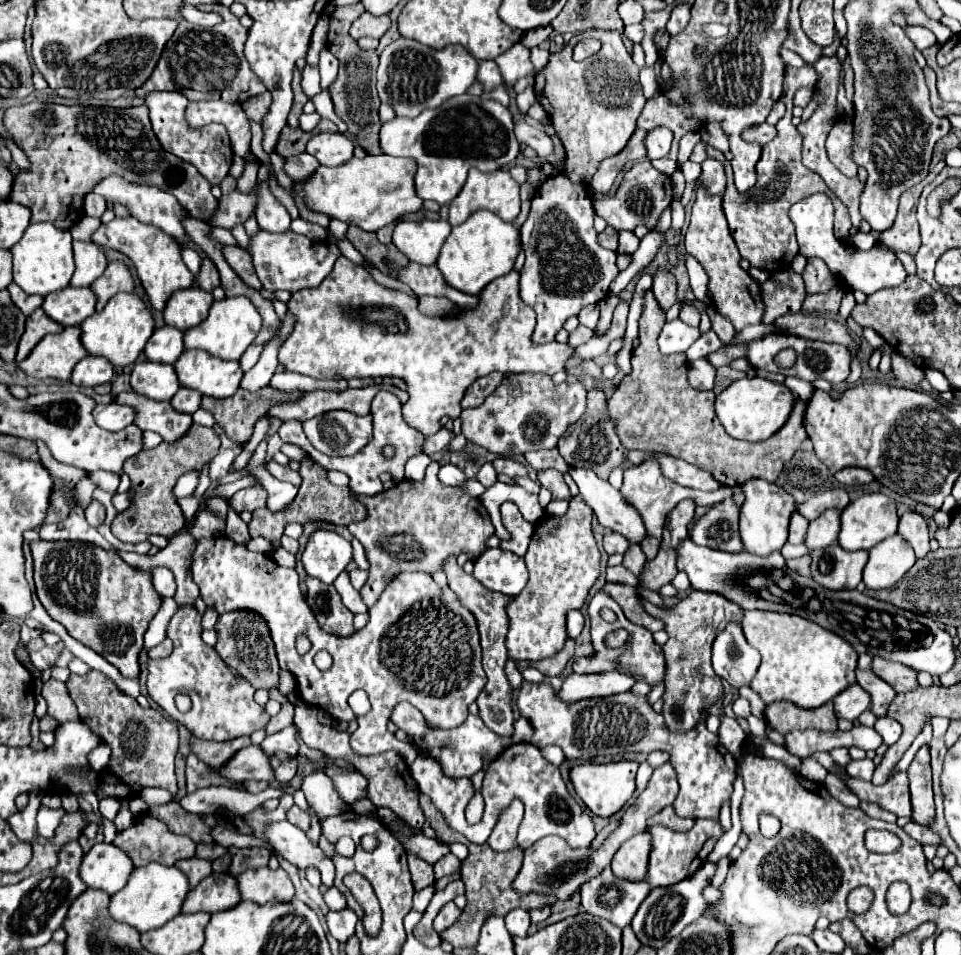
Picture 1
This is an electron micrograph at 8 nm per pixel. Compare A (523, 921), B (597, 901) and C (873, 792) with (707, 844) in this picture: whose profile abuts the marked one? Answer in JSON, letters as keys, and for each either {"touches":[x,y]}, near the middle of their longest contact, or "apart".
{"A":"apart","B":{"touches":[649,883]},"C":"apart"}

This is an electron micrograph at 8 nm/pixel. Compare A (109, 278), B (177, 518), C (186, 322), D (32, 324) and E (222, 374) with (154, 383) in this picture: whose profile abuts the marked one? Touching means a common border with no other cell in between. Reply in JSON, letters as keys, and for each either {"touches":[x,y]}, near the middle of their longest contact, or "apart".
{"A":"apart","B":"apart","C":"apart","D":"apart","E":{"touches":[176,375]}}

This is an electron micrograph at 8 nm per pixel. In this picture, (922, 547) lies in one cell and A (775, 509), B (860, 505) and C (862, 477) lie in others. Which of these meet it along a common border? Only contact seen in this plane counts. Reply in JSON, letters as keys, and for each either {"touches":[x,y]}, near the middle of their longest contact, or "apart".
{"A":"apart","B":{"touches":[898,523]},"C":"apart"}

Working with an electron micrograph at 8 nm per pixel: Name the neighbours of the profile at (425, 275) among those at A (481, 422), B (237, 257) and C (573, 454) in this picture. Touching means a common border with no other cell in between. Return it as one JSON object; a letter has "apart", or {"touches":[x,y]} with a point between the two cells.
{"A":"apart","B":"apart","C":"apart"}

